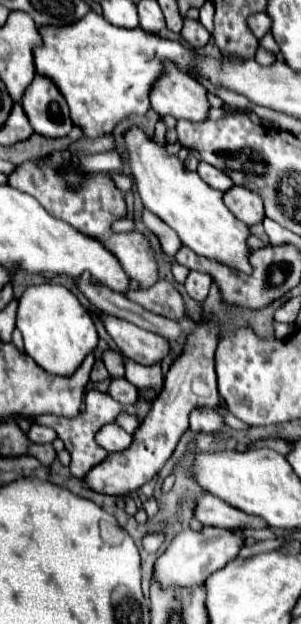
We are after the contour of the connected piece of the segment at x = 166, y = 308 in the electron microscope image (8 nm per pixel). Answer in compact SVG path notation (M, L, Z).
M159 280L151 288L143 290L129 290L125 292L129 300L143 306L147 312L167 316L167 318L181 318L185 314L185 304L181 294L175 290L173 282Z

